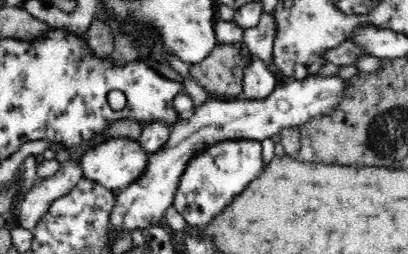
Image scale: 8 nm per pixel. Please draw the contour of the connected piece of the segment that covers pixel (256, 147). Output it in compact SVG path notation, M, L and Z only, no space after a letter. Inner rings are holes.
M225 138L203 146L187 160L172 207L184 215L189 227L203 227L261 173L263 165L263 145L255 138Z

